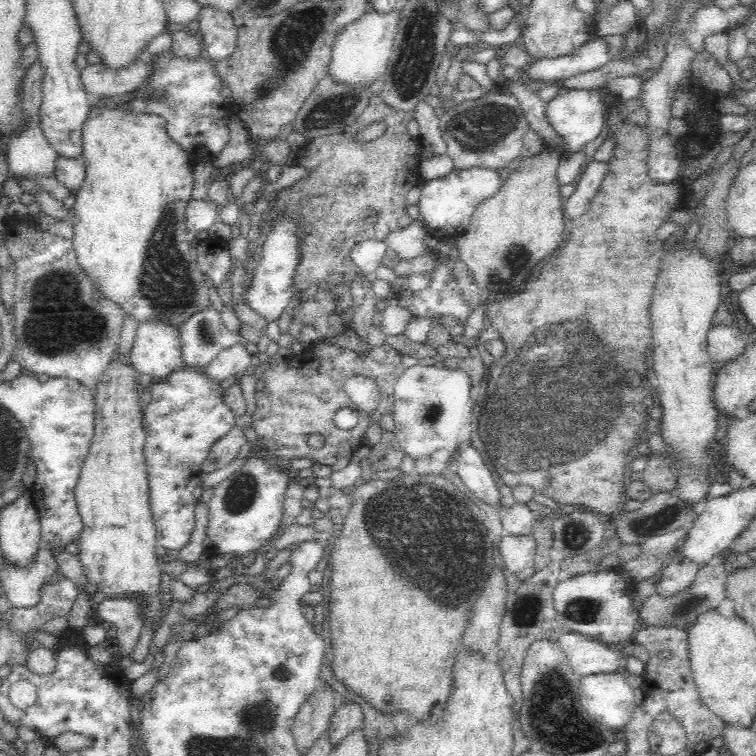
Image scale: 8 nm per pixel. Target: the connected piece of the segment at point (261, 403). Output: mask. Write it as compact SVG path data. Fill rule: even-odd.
M320 286L309 291L298 307L289 311L291 320L304 325L312 324L320 336L318 342L312 343L298 356L293 356L276 366L268 366L256 380L256 410L253 413L253 425L260 442L261 450L276 460L287 465L292 458L309 458L314 463L327 464L332 466L337 460L349 455L355 456L364 450L364 439L366 430L373 424L378 423L387 411L392 411L394 404L394 385L397 378L407 369L400 361L400 351L392 348L389 343L383 346L373 346L366 354L356 354L348 348L341 348L336 345L336 334L330 326L330 314L338 314L341 308L334 305L332 288ZM354 375L370 377L378 386L380 391L380 402L376 410L364 412L360 410L344 390L344 383L347 378ZM342 408L356 410L358 415L357 425L352 429L340 429L334 424L334 416ZM310 434L318 434L324 437L324 444L320 448L312 448L308 444Z

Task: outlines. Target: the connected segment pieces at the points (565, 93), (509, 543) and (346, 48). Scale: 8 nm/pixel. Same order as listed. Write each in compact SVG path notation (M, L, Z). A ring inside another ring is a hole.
M562 86L556 97L547 102L545 111L548 122L562 136L564 142L568 144L570 153L583 151L584 147L593 140L596 140L600 132L604 130L606 119L609 116L607 110L610 108L607 105L605 89L565 89Z
M533 534L501 536L500 556L510 572L519 573L535 563L538 543Z
M399 8L390 13L378 13L370 9L362 19L352 22L338 36L332 48L332 59L327 72L332 73L338 83L348 83L350 87L373 83L377 78L384 77L388 59L391 58L394 38L400 26L400 18L402 12Z

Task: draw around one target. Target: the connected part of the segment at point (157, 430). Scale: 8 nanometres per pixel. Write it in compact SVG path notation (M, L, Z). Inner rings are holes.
M182 366L162 376L151 388L151 400L143 412L143 425L146 433L144 443L147 480L149 483L149 502L155 523L156 545L166 550L181 550L192 536L195 528L195 505L200 484L201 464L210 446L224 436L235 424L234 413L224 402L224 390L220 382L212 380L203 368Z

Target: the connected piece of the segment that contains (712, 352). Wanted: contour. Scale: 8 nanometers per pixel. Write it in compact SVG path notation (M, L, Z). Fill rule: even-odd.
M712 324L706 334L706 346L709 357L718 364L734 360L744 352L748 341L738 328L726 324Z

